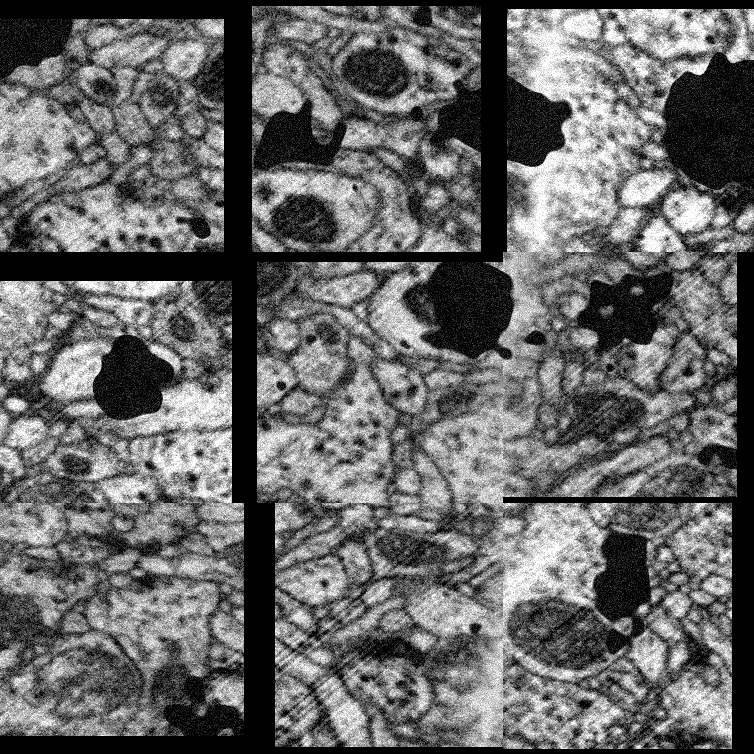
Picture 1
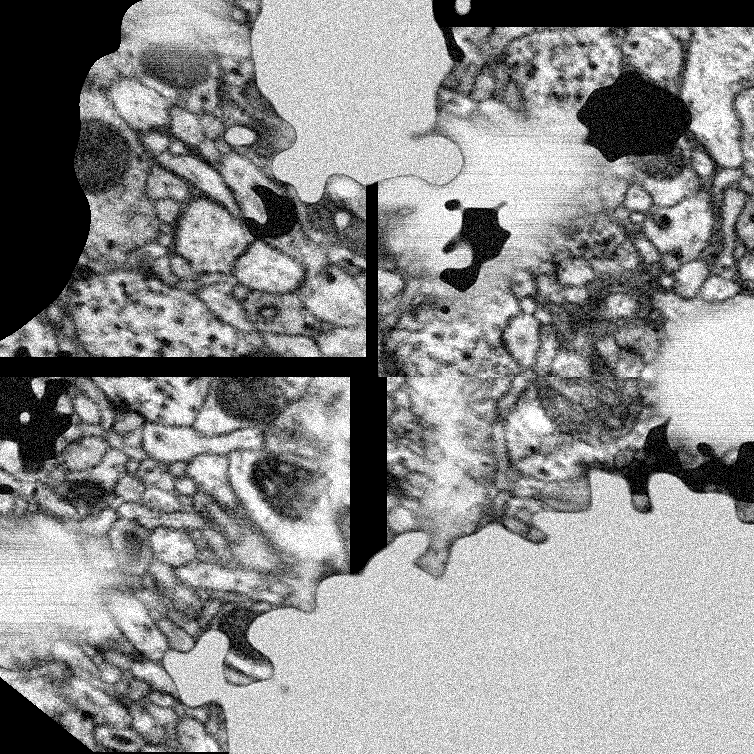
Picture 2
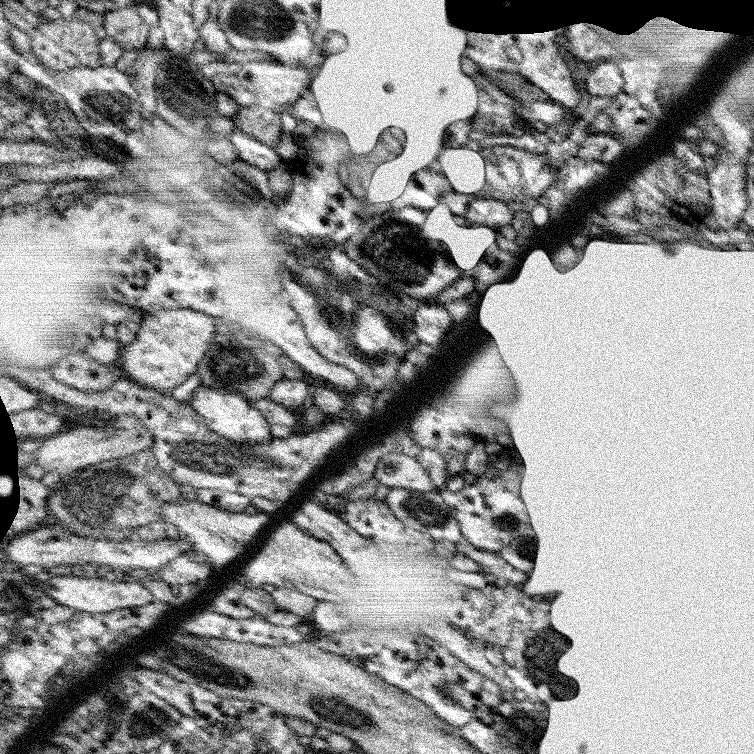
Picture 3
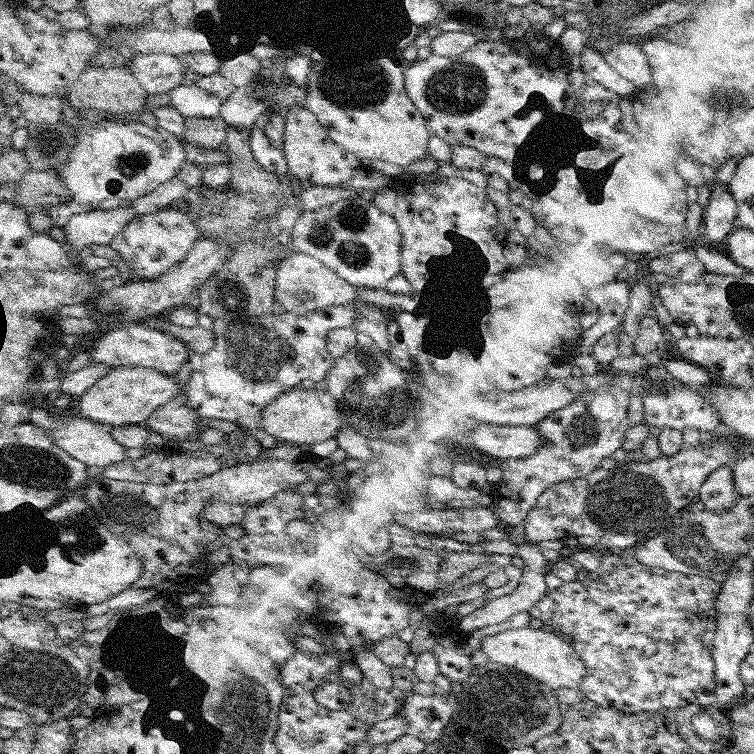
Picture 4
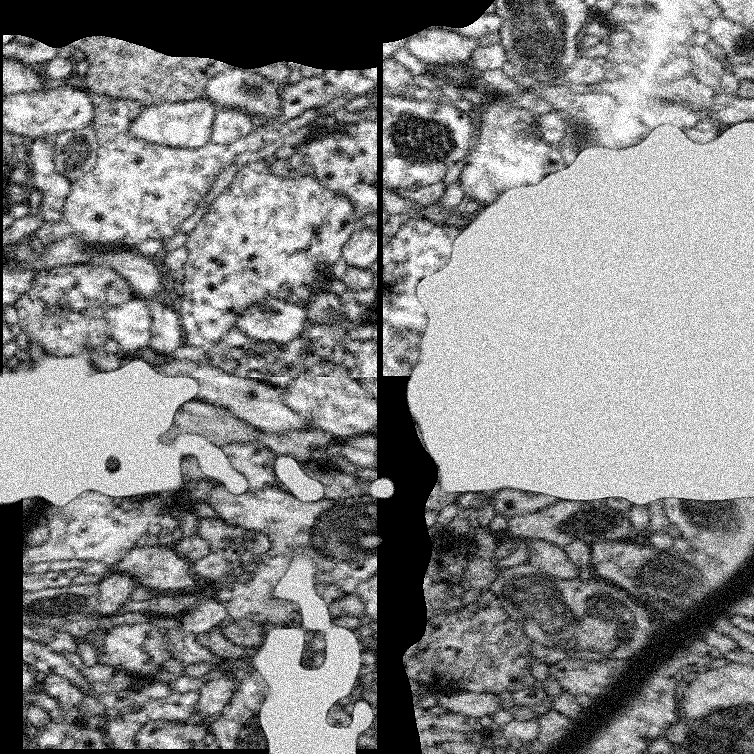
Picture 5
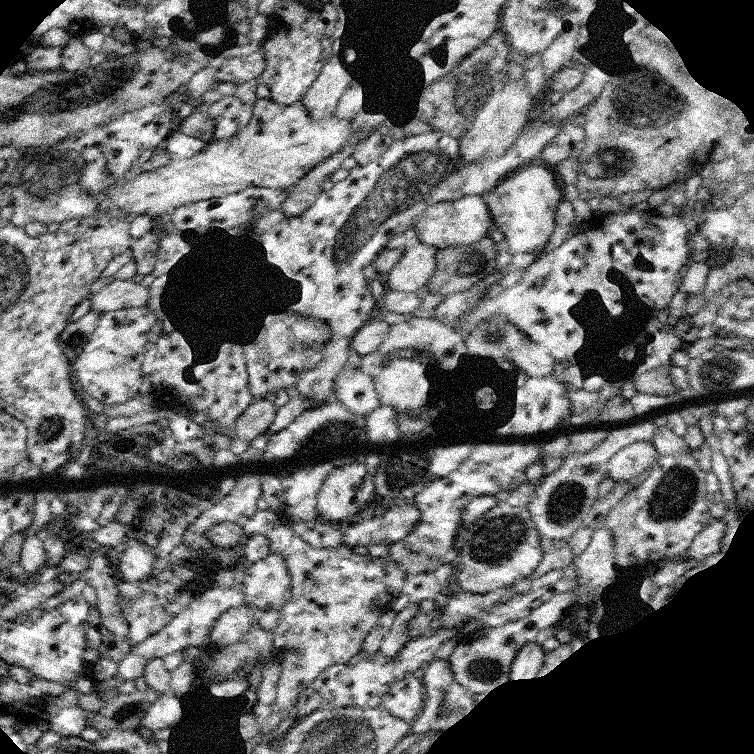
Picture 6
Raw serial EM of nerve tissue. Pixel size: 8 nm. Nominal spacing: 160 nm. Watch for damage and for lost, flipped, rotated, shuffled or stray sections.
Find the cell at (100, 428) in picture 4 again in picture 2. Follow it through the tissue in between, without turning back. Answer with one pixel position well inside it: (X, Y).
(143, 110)

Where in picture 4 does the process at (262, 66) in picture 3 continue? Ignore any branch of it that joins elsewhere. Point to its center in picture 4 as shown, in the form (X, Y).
(239, 67)

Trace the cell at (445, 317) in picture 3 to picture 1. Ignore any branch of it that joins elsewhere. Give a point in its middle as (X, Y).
(347, 292)

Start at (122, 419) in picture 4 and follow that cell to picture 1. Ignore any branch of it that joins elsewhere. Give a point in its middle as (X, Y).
(92, 368)

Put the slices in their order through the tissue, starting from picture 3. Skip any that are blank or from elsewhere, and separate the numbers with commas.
3, 6, 2, 1, 5, 4

